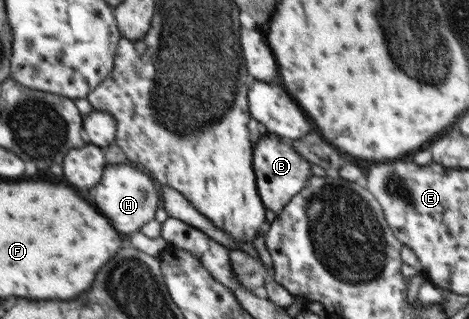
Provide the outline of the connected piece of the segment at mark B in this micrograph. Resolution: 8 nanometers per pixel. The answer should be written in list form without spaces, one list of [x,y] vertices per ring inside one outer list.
[[[273,134],[261,137],[254,144],[253,170],[255,170],[257,193],[265,209],[278,214],[307,185],[307,179],[313,175],[311,162],[305,160],[290,141]]]

